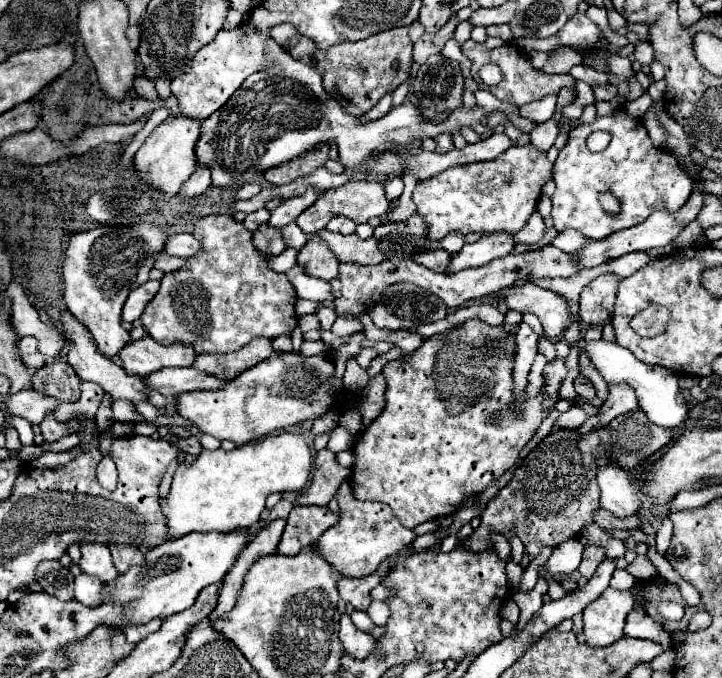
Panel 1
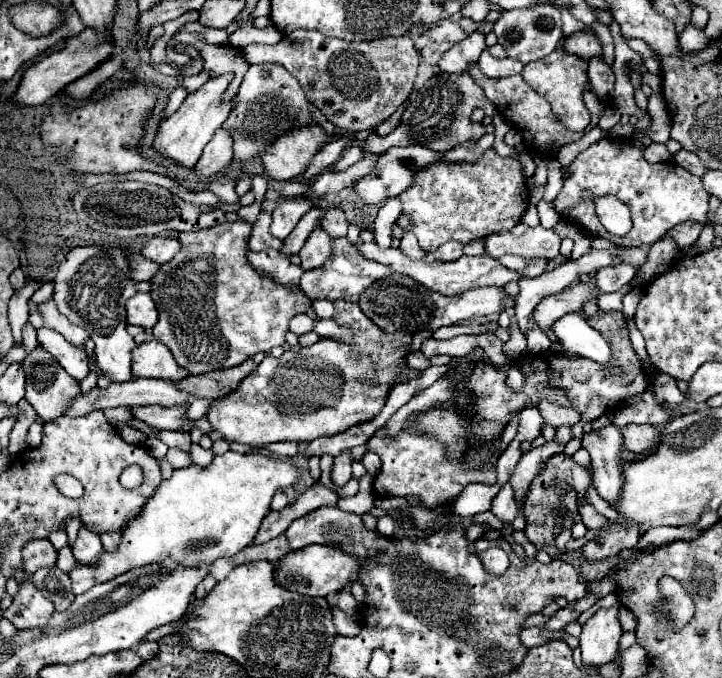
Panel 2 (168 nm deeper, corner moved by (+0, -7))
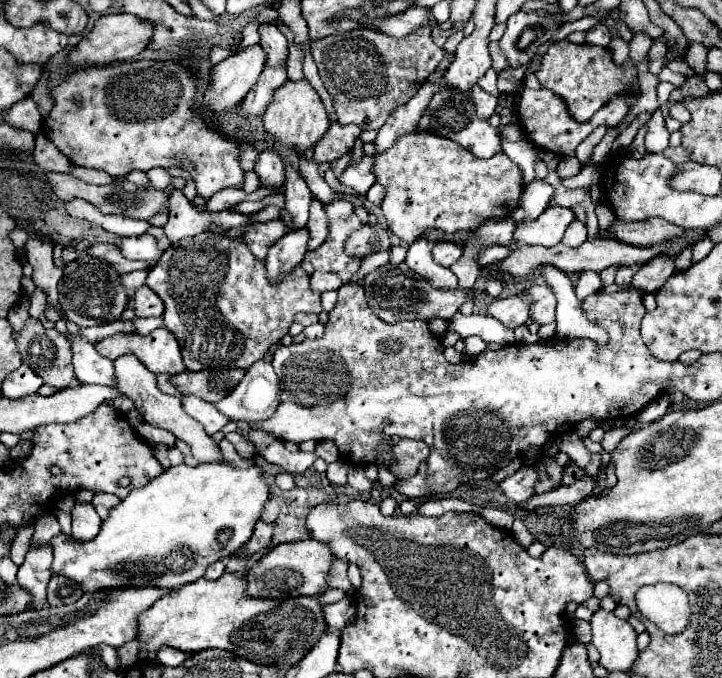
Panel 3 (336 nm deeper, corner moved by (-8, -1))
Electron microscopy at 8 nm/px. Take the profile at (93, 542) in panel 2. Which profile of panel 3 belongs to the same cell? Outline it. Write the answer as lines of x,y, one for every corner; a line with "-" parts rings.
75,503
73,511
73,537
77,541
93,539
101,529
101,517
91,503

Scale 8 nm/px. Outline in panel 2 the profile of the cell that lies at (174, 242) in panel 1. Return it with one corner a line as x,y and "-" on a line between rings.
153,237
141,251
141,255
145,255
151,261
157,263
167,263
171,261
177,253
179,253
179,241
177,239
165,239
165,237

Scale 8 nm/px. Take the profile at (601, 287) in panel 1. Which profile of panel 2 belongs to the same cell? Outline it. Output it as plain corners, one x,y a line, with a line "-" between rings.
575,283
561,293
545,297
537,307
535,307
535,323
539,327
549,329
555,319
561,319
567,313
583,313
583,307
589,299
595,299
599,291
591,287
589,283

